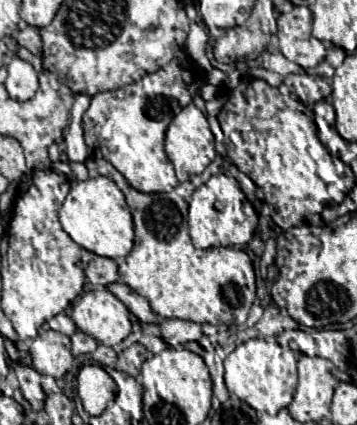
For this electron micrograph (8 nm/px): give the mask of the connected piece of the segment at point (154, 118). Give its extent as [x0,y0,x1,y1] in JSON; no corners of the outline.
[82,59,204,193]

